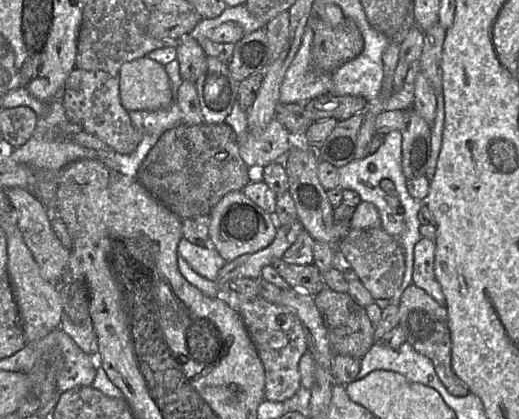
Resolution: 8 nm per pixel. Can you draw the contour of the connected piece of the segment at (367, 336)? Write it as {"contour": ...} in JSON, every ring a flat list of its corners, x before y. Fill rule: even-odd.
{"contour":[[324,287,314,297,315,305,323,319,333,355,347,355,361,360,376,343,374,326,364,307,357,304,348,293]]}

